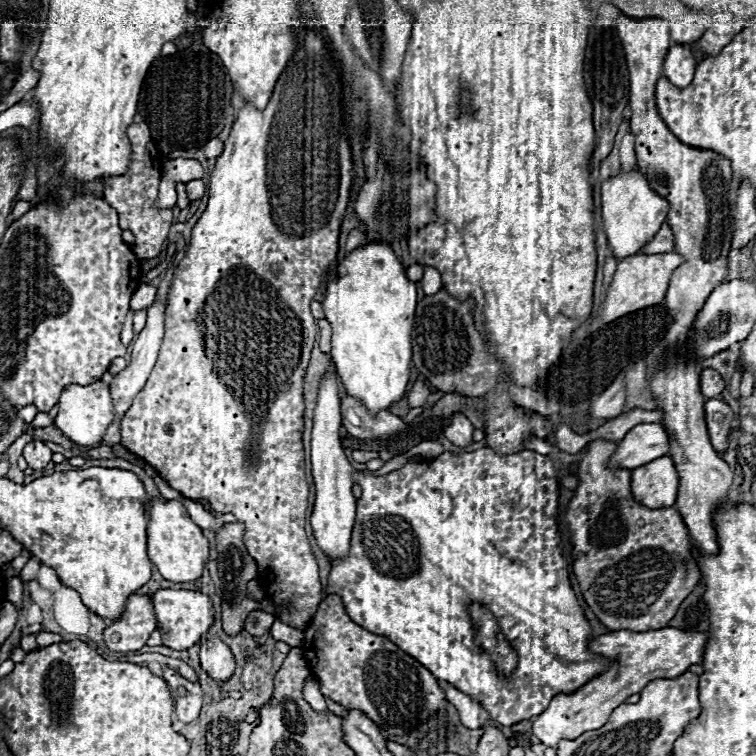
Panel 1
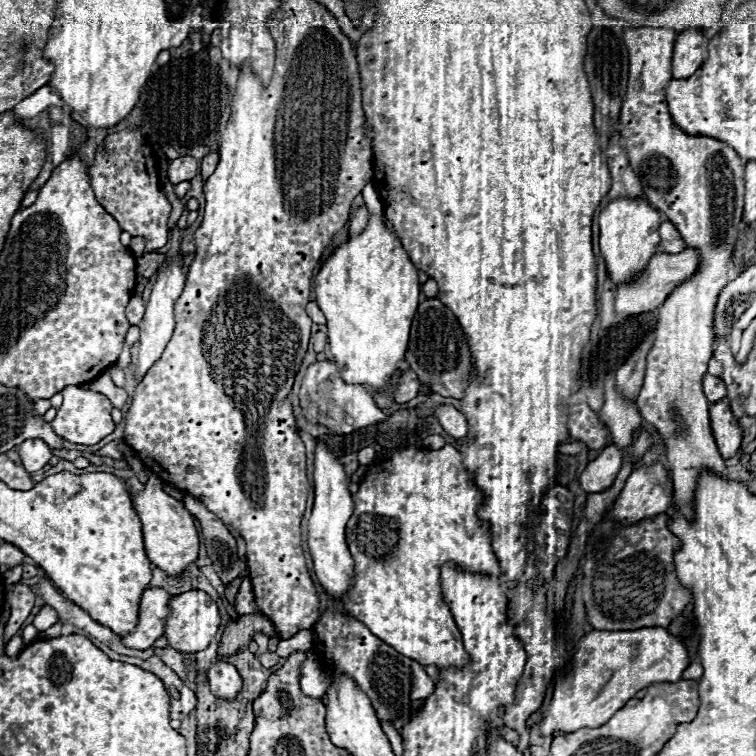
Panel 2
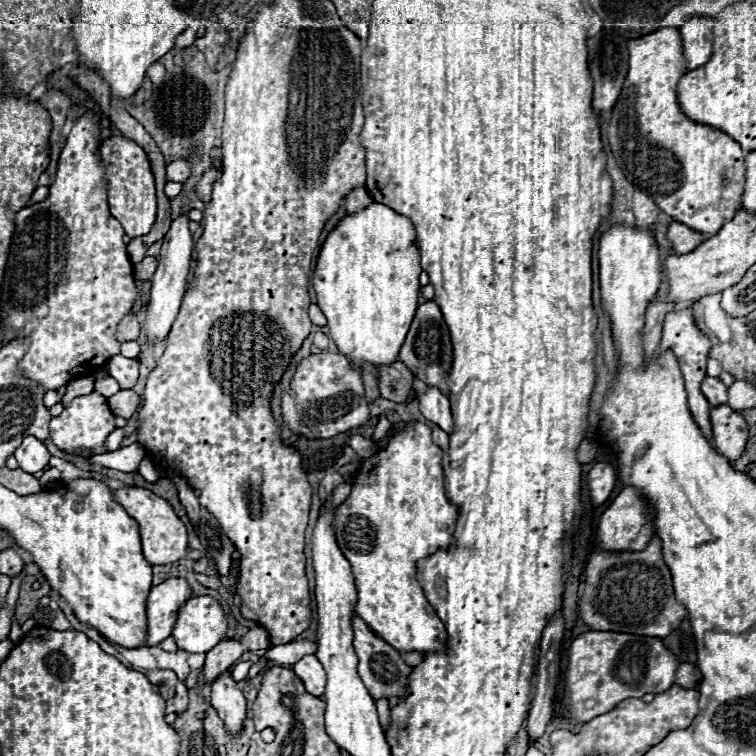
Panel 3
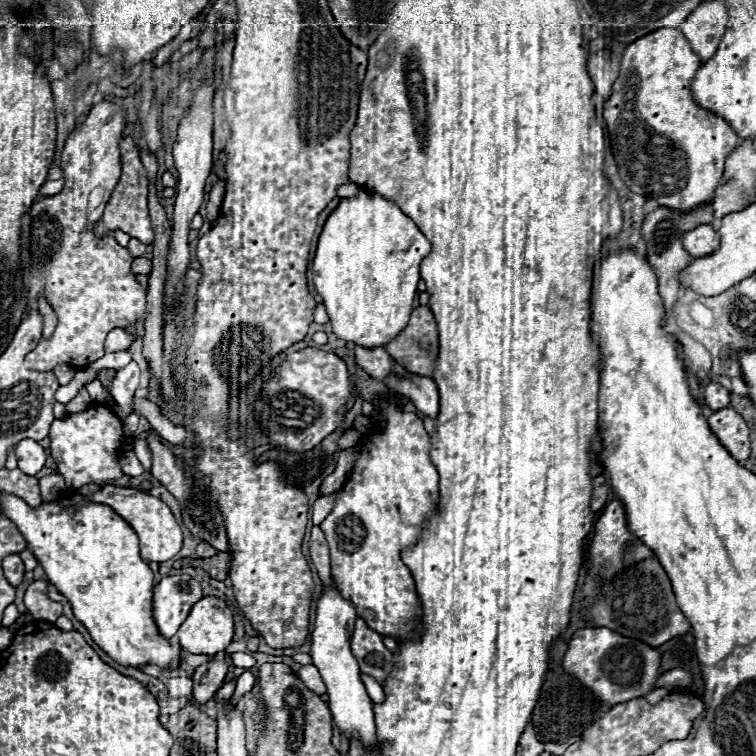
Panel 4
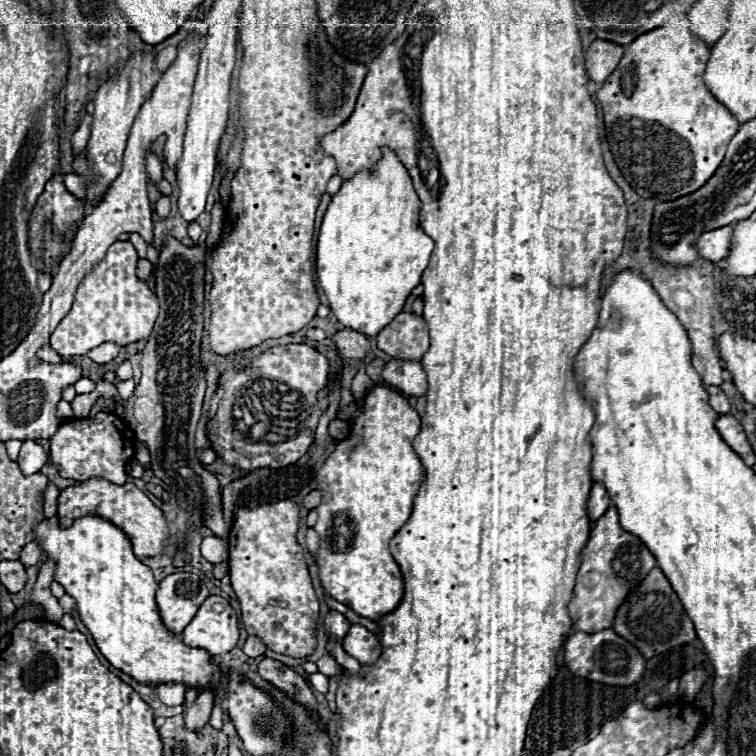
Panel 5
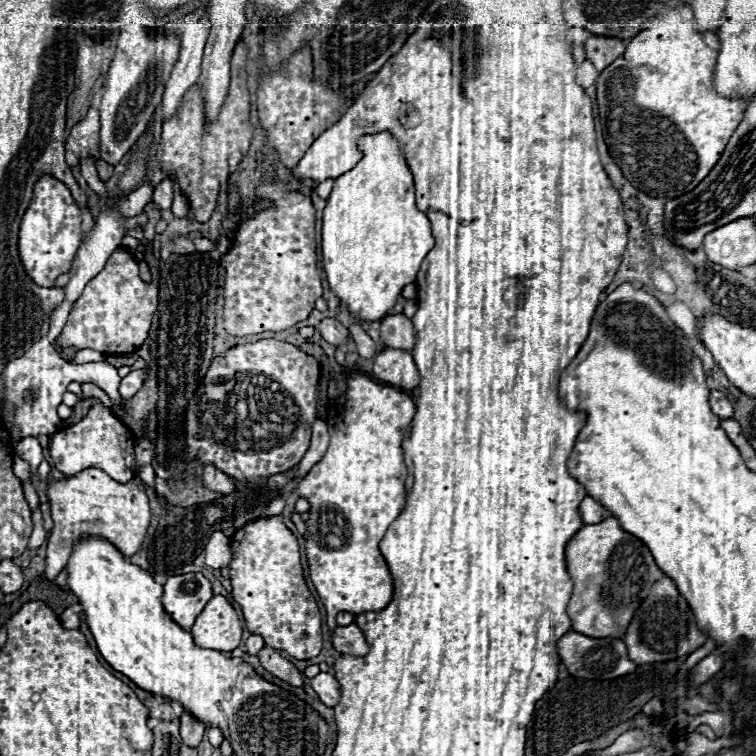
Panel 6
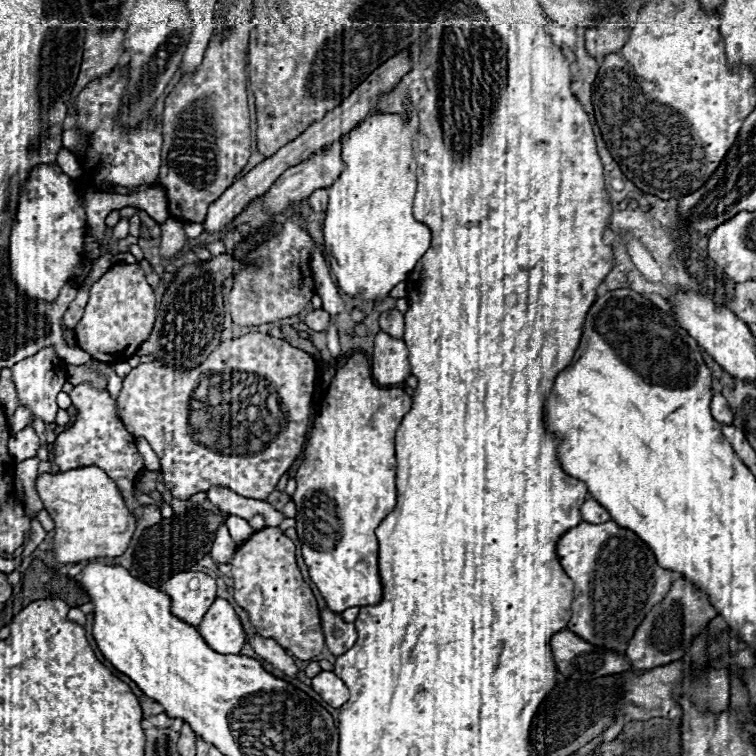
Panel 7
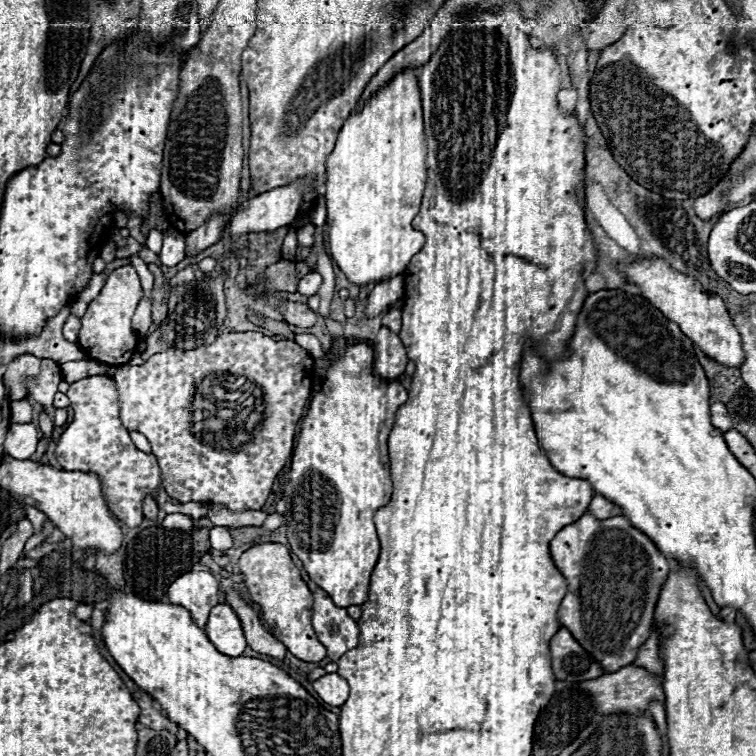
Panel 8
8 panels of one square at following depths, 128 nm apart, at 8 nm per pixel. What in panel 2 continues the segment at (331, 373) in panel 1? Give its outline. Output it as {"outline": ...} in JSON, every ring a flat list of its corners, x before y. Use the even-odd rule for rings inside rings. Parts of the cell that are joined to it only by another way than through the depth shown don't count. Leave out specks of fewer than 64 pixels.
{"outline":[[324,442,316,444,316,452,314,452,316,498,314,498,312,516,308,520,308,548,312,554,314,570,316,570,320,584,336,600,340,600,344,596,344,592,348,592,348,588,352,588,352,574,354,574,354,560,346,546,346,534,344,534,348,518,352,516,352,510,354,510,354,502,352,502,352,494,350,494,348,486,352,482,360,482,366,474,368,474,368,470,356,470,356,472,348,474,346,468,342,466,340,458,332,452,332,448,328,448]]}

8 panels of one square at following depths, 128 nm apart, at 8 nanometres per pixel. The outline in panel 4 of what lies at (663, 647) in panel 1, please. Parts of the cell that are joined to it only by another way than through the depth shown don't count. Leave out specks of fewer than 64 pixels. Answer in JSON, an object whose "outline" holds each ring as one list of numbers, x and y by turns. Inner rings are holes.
{"outline":[[584,628,574,632,562,666,572,674,586,690,592,692,594,700,614,706,632,698,646,696,654,690,660,678,660,652,640,640,632,640,612,632,610,628]]}

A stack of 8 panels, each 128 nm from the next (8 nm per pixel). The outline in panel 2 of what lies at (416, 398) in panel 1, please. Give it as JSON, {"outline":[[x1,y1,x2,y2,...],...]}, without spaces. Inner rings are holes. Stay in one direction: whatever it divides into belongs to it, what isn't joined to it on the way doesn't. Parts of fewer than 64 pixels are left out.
{"outline":[[404,372,398,380,398,386,396,386,396,392,394,392,394,398,398,404,406,404,410,402,412,398,416,398,420,394,420,380,414,372]]}

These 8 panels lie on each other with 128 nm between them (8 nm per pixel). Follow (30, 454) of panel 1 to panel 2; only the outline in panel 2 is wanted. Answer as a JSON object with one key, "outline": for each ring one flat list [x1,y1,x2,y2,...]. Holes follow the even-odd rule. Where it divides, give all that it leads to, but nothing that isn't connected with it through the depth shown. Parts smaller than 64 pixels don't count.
{"outline":[[34,438,34,440,24,440,24,444,20,444,20,456,24,468,28,472,36,472,48,464,48,460,52,458,52,450,42,440]]}

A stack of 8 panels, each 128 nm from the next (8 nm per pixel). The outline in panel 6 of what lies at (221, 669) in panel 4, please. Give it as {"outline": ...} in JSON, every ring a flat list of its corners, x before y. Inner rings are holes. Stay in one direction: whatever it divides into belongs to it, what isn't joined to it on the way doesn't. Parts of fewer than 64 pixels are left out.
{"outline":[[182,712,182,724,180,724,180,736,188,746,198,746,202,742,202,736,206,732,206,724,198,722,190,712]]}

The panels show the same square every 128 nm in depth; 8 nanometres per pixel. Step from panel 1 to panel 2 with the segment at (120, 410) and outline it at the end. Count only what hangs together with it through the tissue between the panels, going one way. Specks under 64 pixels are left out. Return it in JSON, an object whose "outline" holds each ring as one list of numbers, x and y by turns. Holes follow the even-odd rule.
{"outline":[[174,256,170,260,170,264,166,266,164,272,158,274,158,280,152,288,148,306,146,306,146,314,140,322,140,340,138,340,138,362,136,362,136,370,134,376,138,380,142,380,142,376,150,370,150,366,160,358,160,354,164,352,172,332,174,332,174,302,180,298,180,292,184,290,184,268,180,262,182,256]]}

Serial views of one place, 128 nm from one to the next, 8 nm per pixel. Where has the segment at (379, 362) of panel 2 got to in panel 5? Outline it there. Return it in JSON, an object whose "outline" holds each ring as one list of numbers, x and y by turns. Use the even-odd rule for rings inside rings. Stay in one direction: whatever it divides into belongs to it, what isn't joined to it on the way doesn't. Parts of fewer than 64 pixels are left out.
{"outline":[[384,148,384,158,376,164,372,174,358,172,352,180,344,180,340,192,332,196,318,234,316,274,320,288,330,302,330,310,344,328,364,336,378,336,380,330,402,312,406,298,420,284,420,276,428,266,434,242,420,228,418,210,420,200,412,188,412,180,400,160,388,148]]}

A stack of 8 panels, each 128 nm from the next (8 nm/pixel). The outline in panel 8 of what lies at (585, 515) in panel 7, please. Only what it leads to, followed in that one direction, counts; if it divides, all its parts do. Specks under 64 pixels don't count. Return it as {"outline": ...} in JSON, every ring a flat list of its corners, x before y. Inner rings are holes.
{"outline":[[596,494,588,506,588,512,598,518,598,520,606,520,606,518,612,518,612,516,620,516,620,508,616,508,612,502,608,502,604,496]]}

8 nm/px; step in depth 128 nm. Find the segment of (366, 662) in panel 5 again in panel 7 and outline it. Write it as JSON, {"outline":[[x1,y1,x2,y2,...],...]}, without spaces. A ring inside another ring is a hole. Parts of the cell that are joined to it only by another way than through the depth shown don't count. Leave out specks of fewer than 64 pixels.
{"outline":[[328,608,322,610,322,632,326,638,326,646,334,656,340,656,350,650,358,638,354,624,344,622,340,614,330,612]]}

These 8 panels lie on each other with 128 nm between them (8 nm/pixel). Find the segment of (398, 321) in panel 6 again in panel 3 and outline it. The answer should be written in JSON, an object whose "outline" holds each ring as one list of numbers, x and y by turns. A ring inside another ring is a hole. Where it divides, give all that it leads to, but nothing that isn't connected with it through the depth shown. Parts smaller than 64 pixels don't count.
{"outline":[[426,302,426,304,418,306,414,322,410,326,410,332,408,332,408,336,400,348,398,360,404,362,418,380,426,382,428,386,436,386,442,394,448,396,450,390,446,384,446,374,452,368,454,348,452,348,452,340,450,340,450,332,448,332,448,326,444,322,444,316,434,302]]}

